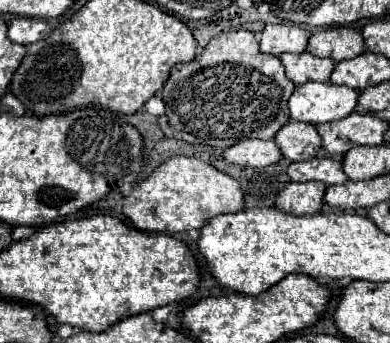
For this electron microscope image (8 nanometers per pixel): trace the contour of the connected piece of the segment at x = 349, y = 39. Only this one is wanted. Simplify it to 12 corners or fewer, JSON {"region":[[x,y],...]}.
{"region":[[340,26],[312,34],[308,52],[340,62],[364,54],[362,32]]}

